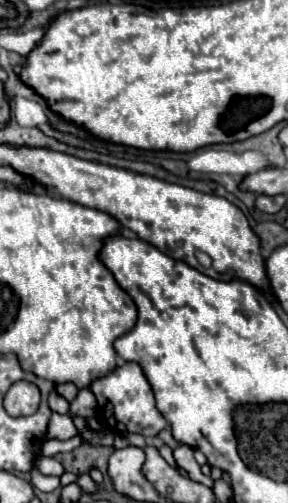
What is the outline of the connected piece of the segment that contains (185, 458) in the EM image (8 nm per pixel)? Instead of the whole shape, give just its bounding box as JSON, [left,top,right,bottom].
[174,445,214,487]

